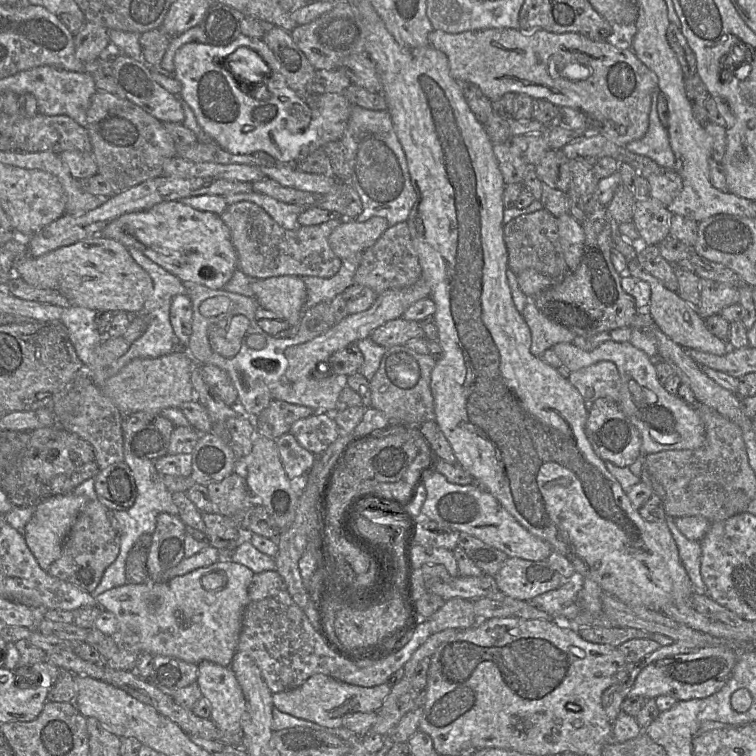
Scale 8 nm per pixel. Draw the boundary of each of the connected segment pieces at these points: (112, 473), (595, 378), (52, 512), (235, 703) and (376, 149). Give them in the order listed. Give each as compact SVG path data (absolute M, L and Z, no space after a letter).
M124 462L114 463L99 470L94 477L97 500L108 510L128 510L137 496L132 471Z
M600 361L572 371L568 380L584 399L587 411L598 398L605 397L615 402L619 400L621 378L616 365L611 361Z
M70 493L47 498L35 506L35 511L24 528L23 537L43 570L47 571L50 565L60 557L65 538L77 516L89 501L86 496Z
M202 661L198 664L197 683L204 696L211 705L210 719L224 732L226 744L240 746L243 738L242 721L246 712L246 700L240 684L230 666Z
M352 105L347 128L340 140L346 148L346 156L350 165L349 183L359 194L363 206L362 213L355 220L365 222L371 217L384 217L390 227L399 222L407 221L416 201L416 192L411 183L405 153L395 133L387 109L376 111Z

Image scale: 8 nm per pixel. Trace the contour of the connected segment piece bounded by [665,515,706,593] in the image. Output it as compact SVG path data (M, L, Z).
M665 517L667 527L677 545L680 560L695 588L699 593L706 593L706 585L701 576L701 546L700 541L687 539L677 528L674 518Z

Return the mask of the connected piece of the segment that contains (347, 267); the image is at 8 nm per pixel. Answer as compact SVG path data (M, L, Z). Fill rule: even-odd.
M357 252L348 258L341 259L339 271L330 278L302 276L307 290L307 298L301 309L301 317L313 306L326 302L330 303L338 294L354 284L354 275L360 265L363 252Z

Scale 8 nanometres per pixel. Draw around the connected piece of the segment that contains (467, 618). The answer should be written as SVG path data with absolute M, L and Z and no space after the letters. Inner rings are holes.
M452 598L436 611L429 619L431 632L438 633L446 629L465 630L477 623L473 601Z

